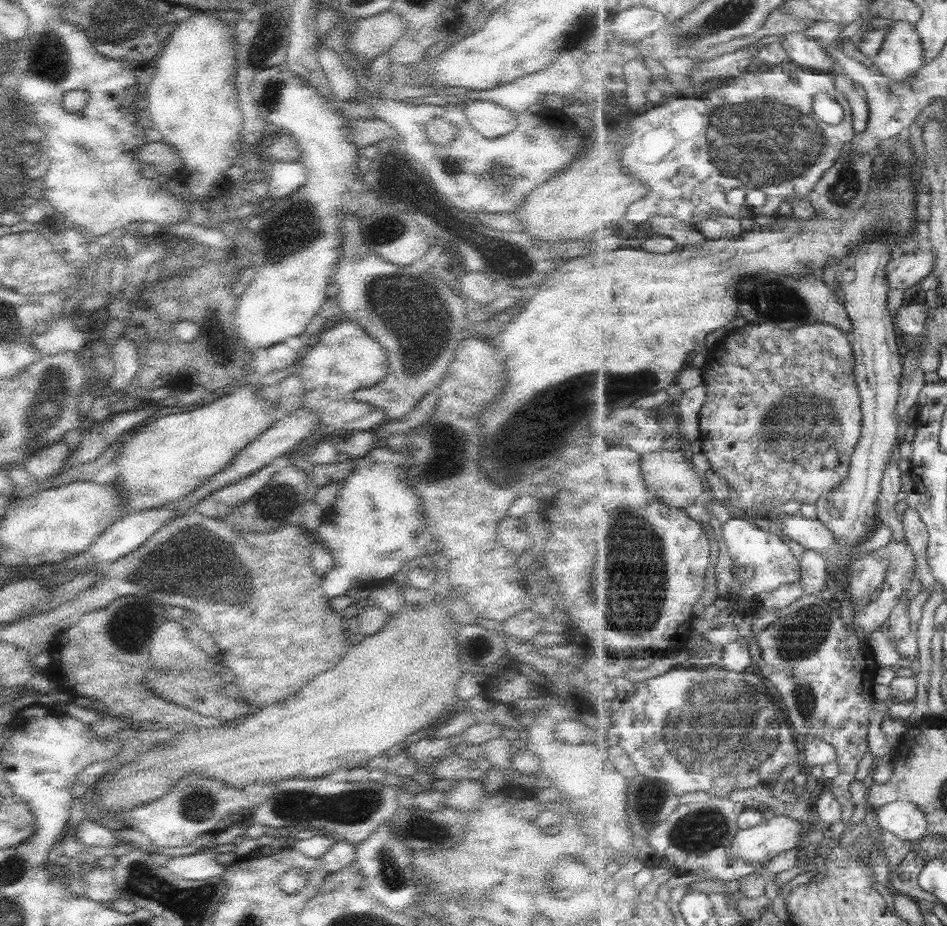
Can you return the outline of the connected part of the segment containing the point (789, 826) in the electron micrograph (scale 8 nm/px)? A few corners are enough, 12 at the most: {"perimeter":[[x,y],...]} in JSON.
{"perimeter":[[774,816],[739,831],[730,853],[764,866],[805,844],[801,822]]}

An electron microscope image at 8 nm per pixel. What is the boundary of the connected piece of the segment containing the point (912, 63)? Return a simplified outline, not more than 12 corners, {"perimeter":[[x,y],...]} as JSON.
{"perimeter":[[895,21],[874,58],[903,82],[927,63],[920,32]]}

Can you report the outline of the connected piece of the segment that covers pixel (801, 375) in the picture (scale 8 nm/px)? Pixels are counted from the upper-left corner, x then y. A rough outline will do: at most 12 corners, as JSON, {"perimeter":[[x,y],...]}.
{"perimeter":[[833,325],[731,330],[701,451],[734,513],[816,504],[862,435]]}

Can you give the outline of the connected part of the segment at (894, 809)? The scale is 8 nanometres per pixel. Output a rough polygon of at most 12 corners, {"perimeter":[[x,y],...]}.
{"perimeter":[[895,801],[877,810],[883,835],[928,836],[927,814]]}

